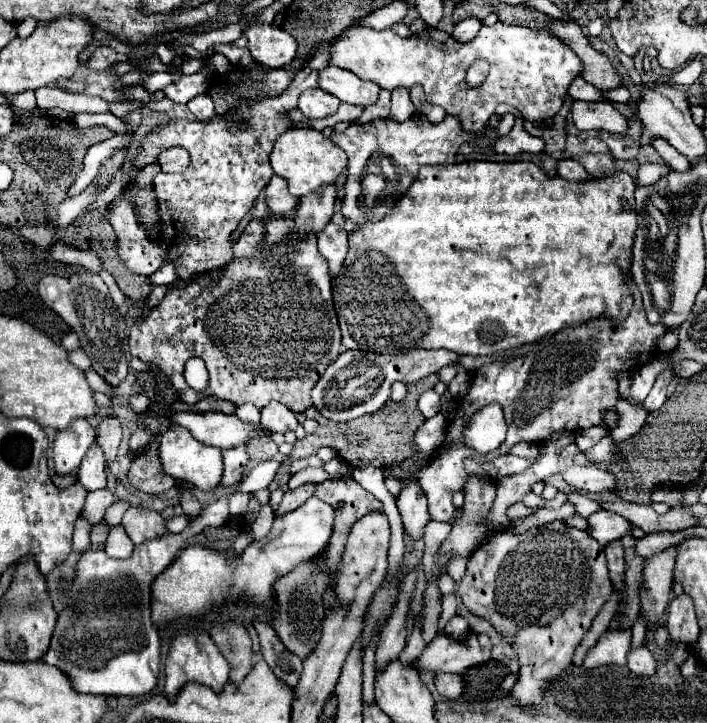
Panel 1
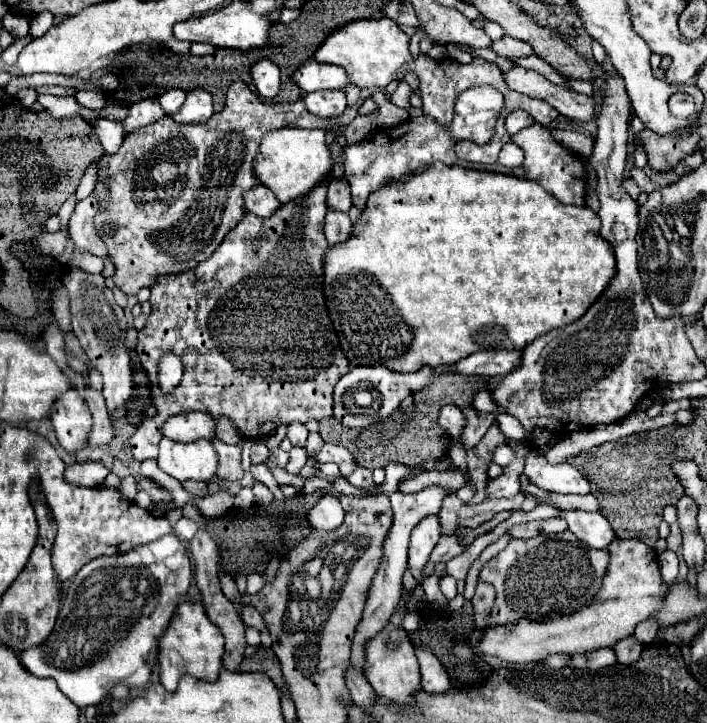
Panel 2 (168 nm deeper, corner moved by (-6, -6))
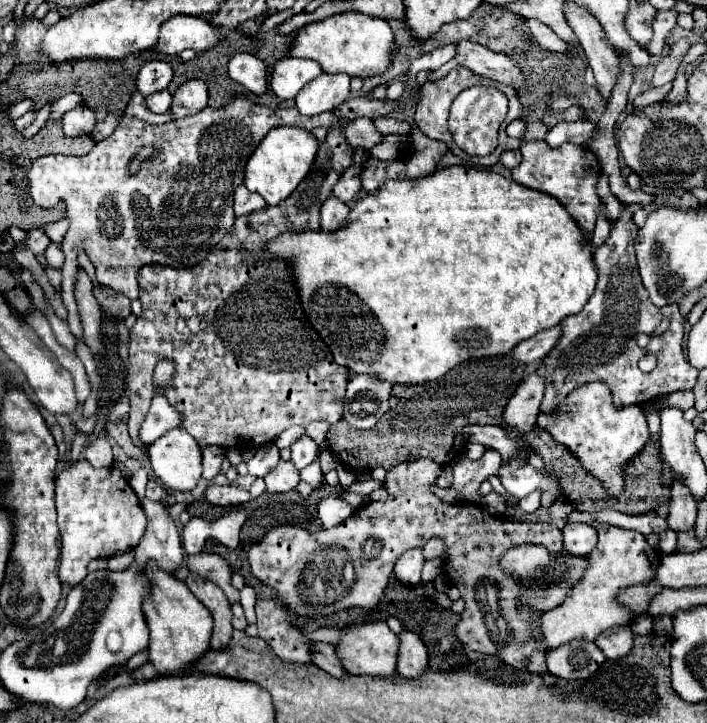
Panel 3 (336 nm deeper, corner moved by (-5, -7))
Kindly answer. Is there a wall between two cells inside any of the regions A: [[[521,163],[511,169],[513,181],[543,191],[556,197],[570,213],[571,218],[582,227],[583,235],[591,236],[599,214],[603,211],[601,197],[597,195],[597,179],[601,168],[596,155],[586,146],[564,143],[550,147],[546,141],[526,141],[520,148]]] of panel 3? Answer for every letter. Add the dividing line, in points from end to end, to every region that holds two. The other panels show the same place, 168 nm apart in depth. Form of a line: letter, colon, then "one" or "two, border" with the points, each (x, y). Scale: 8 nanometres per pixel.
A: one

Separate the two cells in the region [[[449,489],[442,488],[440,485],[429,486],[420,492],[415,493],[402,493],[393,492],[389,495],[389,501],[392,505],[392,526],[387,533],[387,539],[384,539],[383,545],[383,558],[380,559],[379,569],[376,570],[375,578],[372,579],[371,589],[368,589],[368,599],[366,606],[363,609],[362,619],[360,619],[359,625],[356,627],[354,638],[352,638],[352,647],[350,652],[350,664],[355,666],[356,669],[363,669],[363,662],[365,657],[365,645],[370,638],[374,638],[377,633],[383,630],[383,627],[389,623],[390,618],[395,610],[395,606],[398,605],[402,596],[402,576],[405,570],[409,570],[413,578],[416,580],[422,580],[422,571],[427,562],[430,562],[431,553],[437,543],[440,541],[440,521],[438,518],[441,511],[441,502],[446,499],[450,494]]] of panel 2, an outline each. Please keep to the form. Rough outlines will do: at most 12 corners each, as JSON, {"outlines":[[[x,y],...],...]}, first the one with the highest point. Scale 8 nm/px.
{"outlines":[[[440,485],[393,492],[392,526],[356,627],[350,664],[363,669],[365,645],[402,596],[412,530],[439,515]],[[438,515],[412,530],[407,568],[416,580],[440,541]]]}

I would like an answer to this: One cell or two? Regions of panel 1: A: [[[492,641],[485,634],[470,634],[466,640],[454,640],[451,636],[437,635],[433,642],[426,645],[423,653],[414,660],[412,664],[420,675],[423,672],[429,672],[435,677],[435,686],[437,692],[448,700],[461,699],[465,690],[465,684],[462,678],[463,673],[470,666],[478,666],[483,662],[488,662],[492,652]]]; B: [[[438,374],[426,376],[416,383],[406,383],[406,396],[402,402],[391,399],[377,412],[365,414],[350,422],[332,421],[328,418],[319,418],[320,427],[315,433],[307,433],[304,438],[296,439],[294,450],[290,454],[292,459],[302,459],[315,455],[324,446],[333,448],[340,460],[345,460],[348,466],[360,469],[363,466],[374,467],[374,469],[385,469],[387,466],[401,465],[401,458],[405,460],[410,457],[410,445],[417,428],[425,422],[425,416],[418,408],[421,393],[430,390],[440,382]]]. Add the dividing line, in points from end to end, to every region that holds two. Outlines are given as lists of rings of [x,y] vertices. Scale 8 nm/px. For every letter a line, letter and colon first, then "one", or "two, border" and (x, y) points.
A: two, border (461, 675), (456, 672), (438, 672), (434, 676)
B: one

